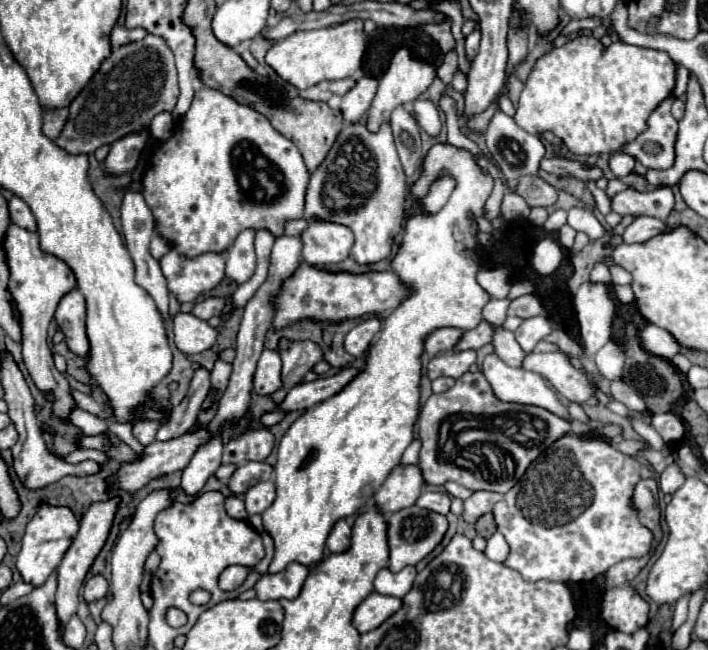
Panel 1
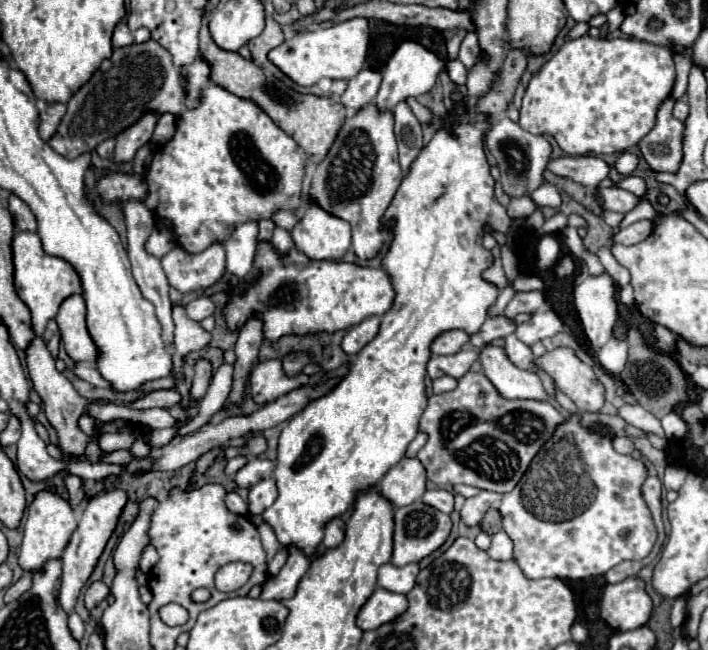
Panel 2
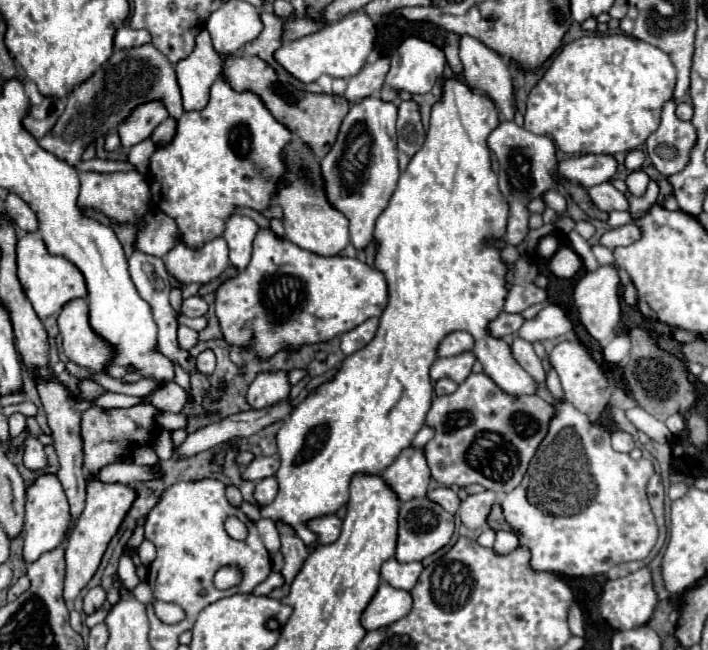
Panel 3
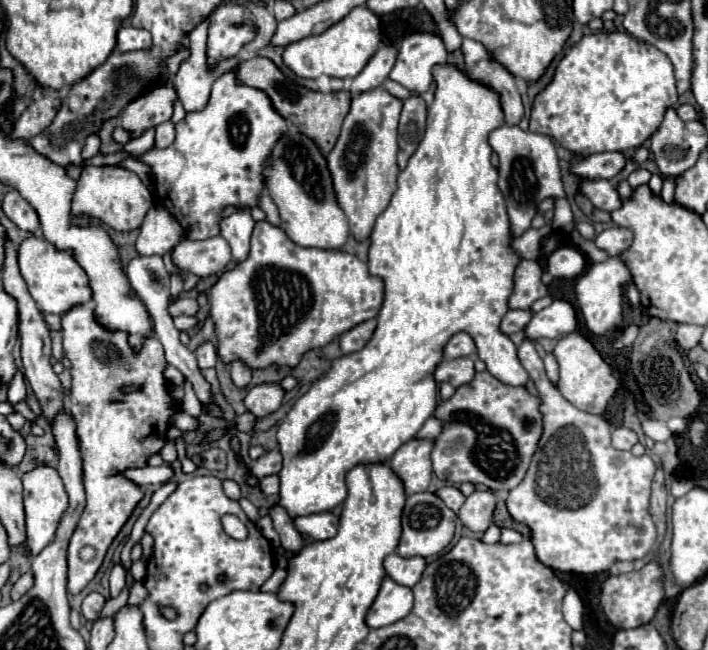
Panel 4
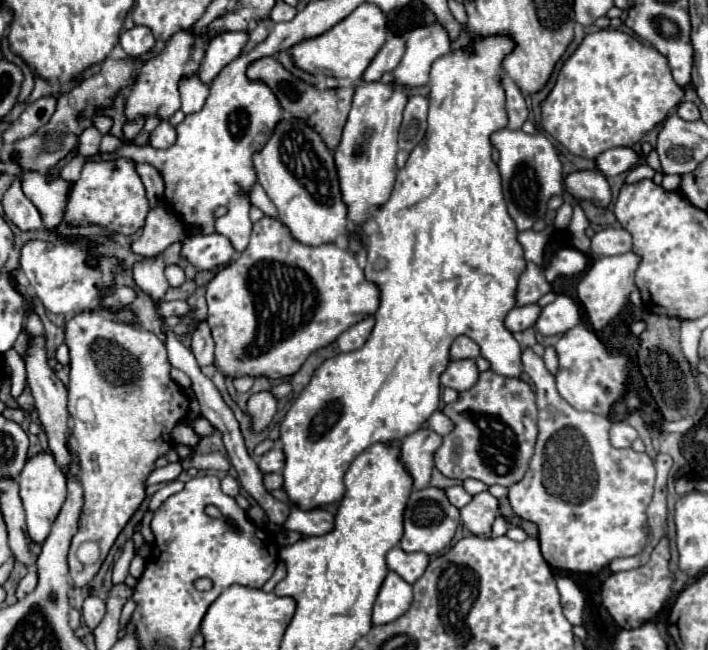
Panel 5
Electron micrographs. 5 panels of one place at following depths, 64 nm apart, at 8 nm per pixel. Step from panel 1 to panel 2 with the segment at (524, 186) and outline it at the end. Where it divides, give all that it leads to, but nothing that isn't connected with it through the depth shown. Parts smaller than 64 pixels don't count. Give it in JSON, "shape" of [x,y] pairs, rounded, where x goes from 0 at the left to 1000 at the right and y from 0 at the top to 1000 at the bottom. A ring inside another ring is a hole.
{"shape":[[[766,283],[763,289],[757,289],[754,295],[749,295],[746,298],[749,305],[751,305],[751,311],[757,314],[757,317],[780,317],[780,320],[788,320],[791,317],[791,295],[788,295],[788,289],[785,286],[780,286],[780,283]]]}

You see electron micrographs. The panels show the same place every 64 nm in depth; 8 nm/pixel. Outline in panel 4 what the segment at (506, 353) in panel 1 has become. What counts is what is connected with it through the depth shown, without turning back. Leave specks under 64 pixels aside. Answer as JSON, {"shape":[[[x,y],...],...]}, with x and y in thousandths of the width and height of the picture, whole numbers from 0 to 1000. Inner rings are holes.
{"shape":[[[740,523],[732,532],[732,554],[757,588],[766,612],[766,640],[768,640],[768,668],[760,680],[760,692],[751,705],[751,714],[740,738],[718,757],[715,782],[720,794],[743,806],[751,822],[751,837],[757,858],[785,877],[785,880],[811,880],[811,883],[845,883],[859,880],[867,865],[876,862],[901,862],[910,858],[924,831],[927,809],[915,788],[918,775],[918,745],[927,726],[927,717],[918,702],[893,702],[890,695],[873,695],[862,683],[862,652],[850,640],[839,640],[811,628],[771,582],[766,551],[754,538],[754,526]]]}

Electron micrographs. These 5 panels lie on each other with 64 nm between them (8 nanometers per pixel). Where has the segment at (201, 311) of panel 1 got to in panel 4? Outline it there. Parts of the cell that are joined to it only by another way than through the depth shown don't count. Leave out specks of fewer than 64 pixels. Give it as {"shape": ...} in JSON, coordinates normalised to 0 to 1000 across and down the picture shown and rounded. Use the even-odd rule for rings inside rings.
{"shape":[[[251,458],[249,465],[240,468],[240,483],[243,486],[254,486],[254,483],[274,486],[280,477],[282,477],[282,468],[277,465],[277,458]]]}

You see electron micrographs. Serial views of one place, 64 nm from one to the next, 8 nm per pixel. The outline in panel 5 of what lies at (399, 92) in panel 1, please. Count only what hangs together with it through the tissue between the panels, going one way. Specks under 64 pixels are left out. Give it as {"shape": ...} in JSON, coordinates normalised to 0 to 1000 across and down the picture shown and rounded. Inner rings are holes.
{"shape":[[[613,34],[610,40],[596,40],[576,49],[571,62],[573,80],[554,114],[568,132],[599,132],[605,129],[605,111],[610,95],[636,80],[633,52],[619,34]]]}

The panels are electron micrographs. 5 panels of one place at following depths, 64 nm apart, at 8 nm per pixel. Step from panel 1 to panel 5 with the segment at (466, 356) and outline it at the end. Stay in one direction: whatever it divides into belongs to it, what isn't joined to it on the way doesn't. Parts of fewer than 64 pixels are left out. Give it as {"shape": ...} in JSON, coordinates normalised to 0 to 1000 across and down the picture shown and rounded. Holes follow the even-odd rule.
{"shape":[[[667,551],[636,554],[630,569],[621,575],[624,594],[641,597],[644,603],[655,603],[658,597],[667,597],[669,585],[675,585],[675,566],[672,566],[672,557]]]}

